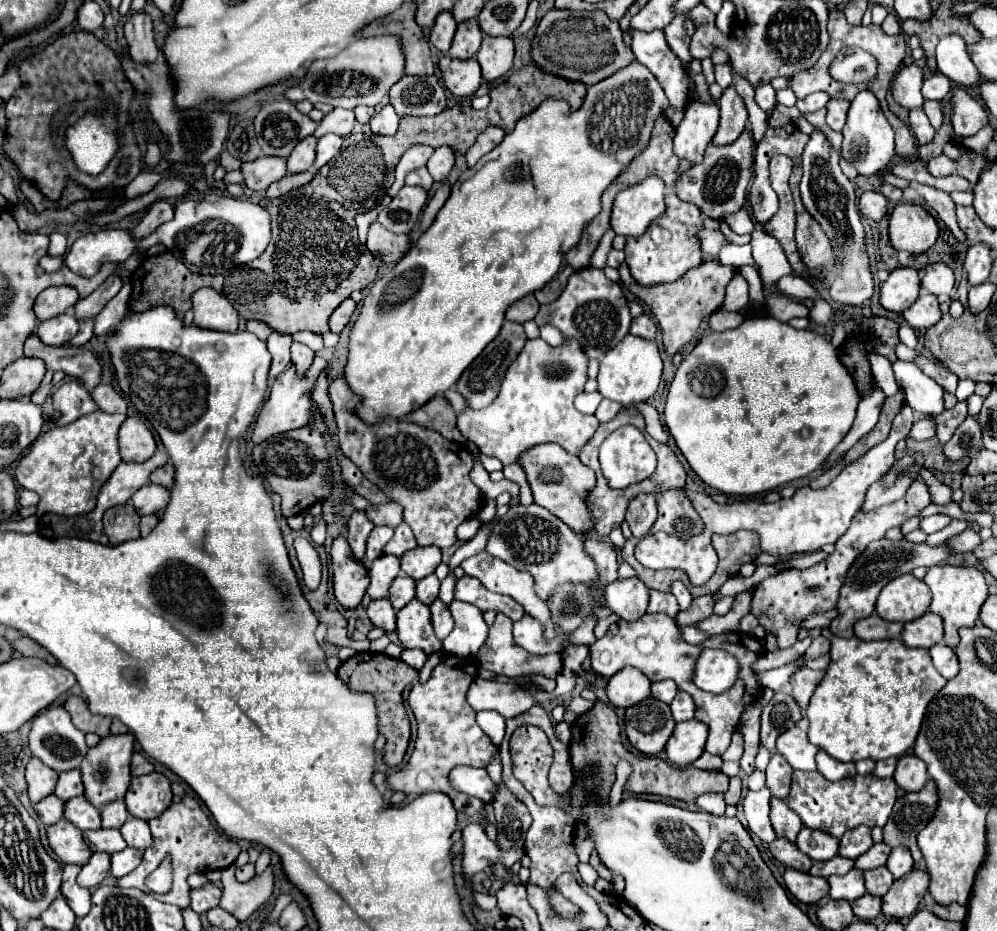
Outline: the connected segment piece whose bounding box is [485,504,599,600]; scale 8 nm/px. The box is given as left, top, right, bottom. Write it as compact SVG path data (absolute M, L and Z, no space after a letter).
M513 504L509 512L491 522L491 534L487 540L487 552L503 562L511 564L517 570L529 572L535 580L535 594L541 600L547 600L559 584L597 584L597 566L595 560L585 552L583 538L577 536L565 522L555 514L537 504Z

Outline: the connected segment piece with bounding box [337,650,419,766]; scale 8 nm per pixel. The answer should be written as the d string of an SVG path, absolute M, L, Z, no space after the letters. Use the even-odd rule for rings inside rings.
M357 652L355 656L351 656L349 660L345 660L339 670L337 670L339 678L345 678L349 688L353 690L369 690L375 694L377 698L377 714L379 714L379 732L387 738L387 746L385 746L385 762L389 766L397 766L407 750L409 744L409 734L411 734L411 726L409 726L409 718L403 706L403 690L419 678L419 672L411 666L407 666L401 660L389 658L387 654L381 652Z

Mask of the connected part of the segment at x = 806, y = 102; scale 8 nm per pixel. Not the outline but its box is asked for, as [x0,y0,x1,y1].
[797,92,831,114]

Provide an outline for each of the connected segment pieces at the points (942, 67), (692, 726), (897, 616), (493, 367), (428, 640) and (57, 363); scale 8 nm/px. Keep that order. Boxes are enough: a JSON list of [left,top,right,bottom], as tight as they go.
[[937,34,981,86],[665,720,707,766],[877,574,931,622],[457,322,525,410],[397,600,443,654],[25,334,101,390]]

